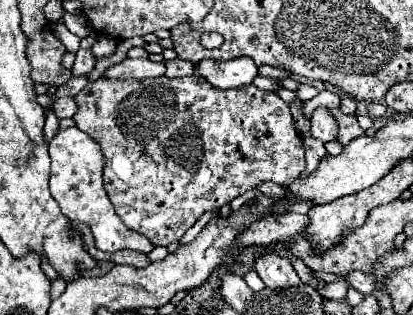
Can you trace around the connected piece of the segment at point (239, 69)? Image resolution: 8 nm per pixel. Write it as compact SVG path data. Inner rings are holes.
M248 57L232 59L232 61L200 61L196 67L196 75L204 77L212 85L218 85L220 89L234 89L242 87L254 81L258 75L256 63Z

